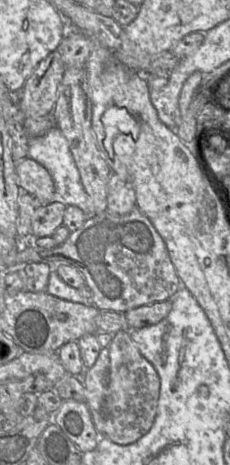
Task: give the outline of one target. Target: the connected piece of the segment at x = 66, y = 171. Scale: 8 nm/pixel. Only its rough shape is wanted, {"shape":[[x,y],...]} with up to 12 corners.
{"shape":[[57,126],[29,138],[56,199],[95,215],[68,142]]}

